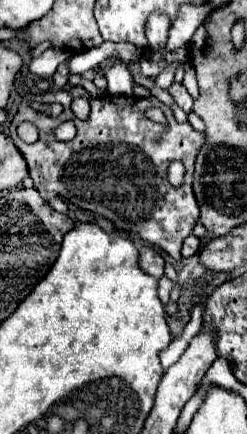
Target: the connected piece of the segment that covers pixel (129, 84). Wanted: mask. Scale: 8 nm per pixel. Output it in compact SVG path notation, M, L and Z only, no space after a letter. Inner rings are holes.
M111 67L111 73L107 73L107 91L111 95L127 95L127 97L133 97L133 89L135 89L135 81L133 77L127 73L127 69L115 69Z

